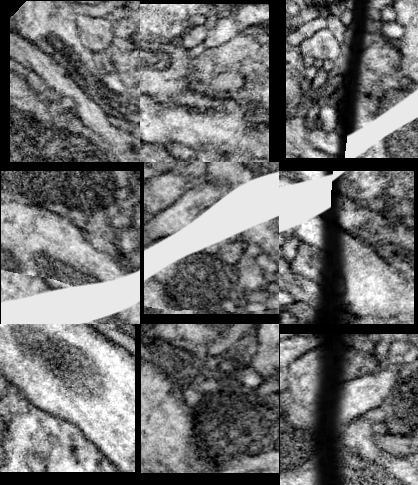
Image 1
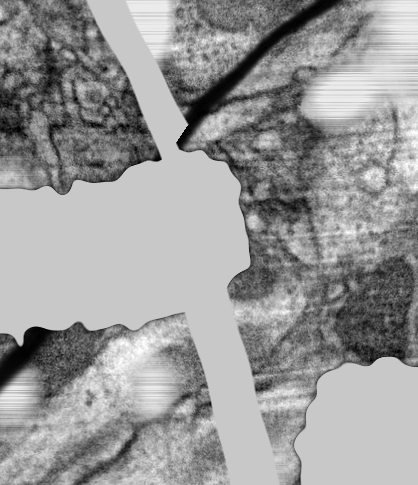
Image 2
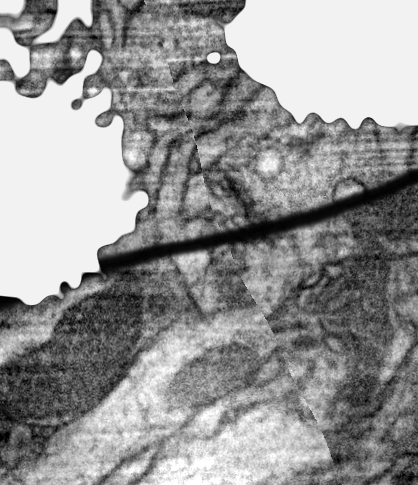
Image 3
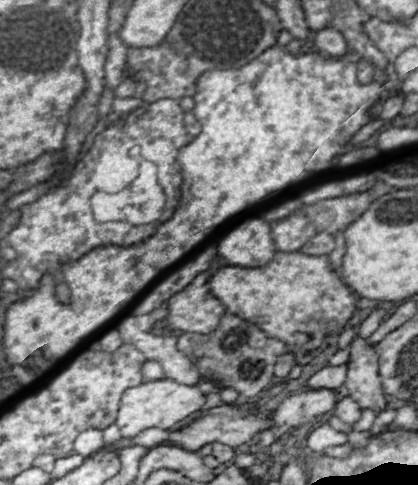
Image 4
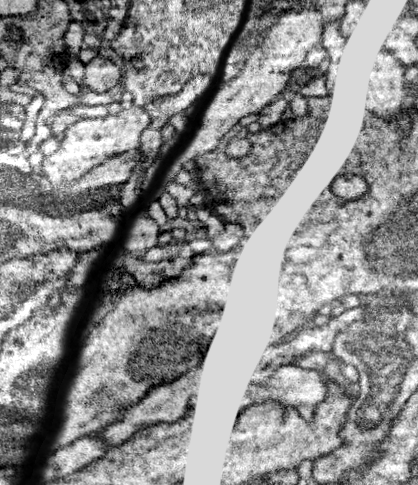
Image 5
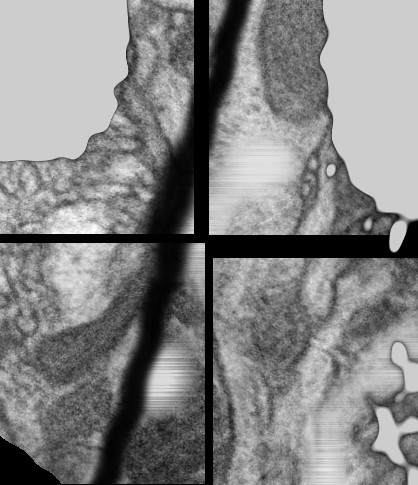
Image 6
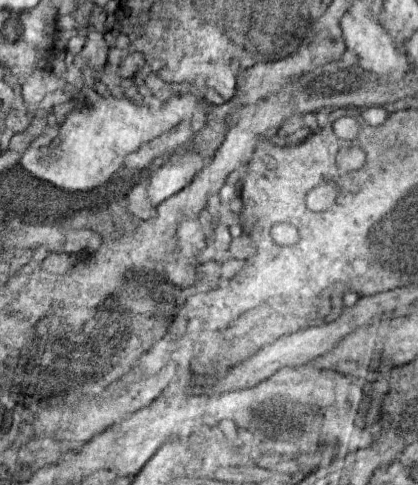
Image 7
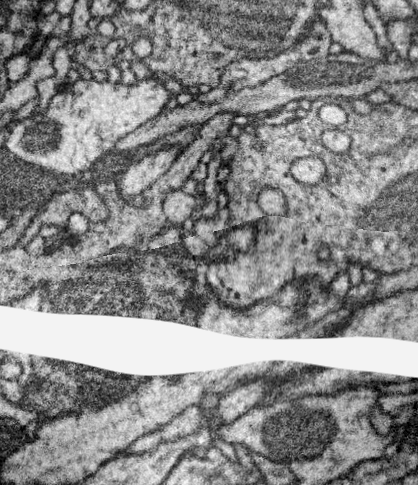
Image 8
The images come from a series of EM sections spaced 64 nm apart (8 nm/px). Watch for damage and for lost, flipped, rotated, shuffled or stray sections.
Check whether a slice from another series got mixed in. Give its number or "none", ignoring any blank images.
4

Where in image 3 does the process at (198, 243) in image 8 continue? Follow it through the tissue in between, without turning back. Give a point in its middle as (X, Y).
(234, 284)

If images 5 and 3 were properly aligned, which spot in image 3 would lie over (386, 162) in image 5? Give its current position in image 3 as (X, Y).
(382, 166)

